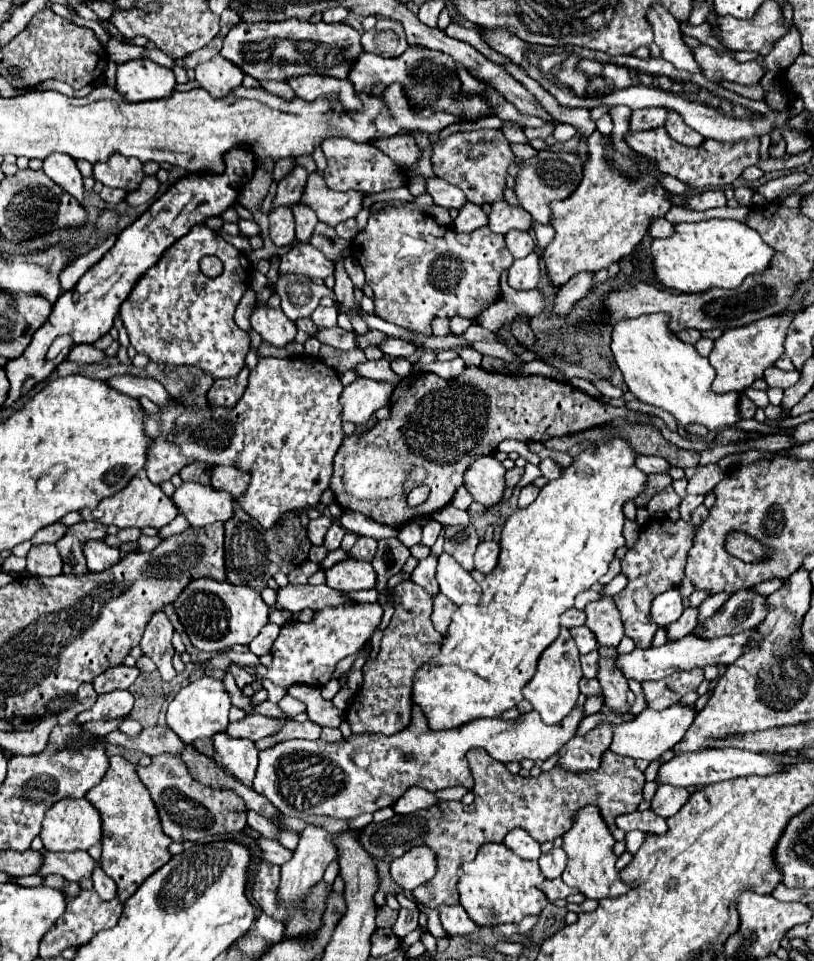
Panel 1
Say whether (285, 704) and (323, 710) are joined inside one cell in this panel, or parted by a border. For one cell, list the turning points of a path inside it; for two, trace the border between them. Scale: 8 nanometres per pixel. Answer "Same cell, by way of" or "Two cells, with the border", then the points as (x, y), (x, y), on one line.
Two cells, with the border (288, 694), (294, 698), (301, 697), (302, 702), (306, 705), (306, 711)

